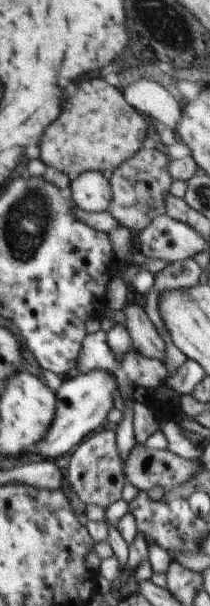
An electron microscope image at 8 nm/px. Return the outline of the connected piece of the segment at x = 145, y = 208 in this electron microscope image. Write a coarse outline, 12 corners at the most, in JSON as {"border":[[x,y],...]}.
{"border":[[142,148],[110,176],[111,214],[140,233],[167,213],[169,155]]}

